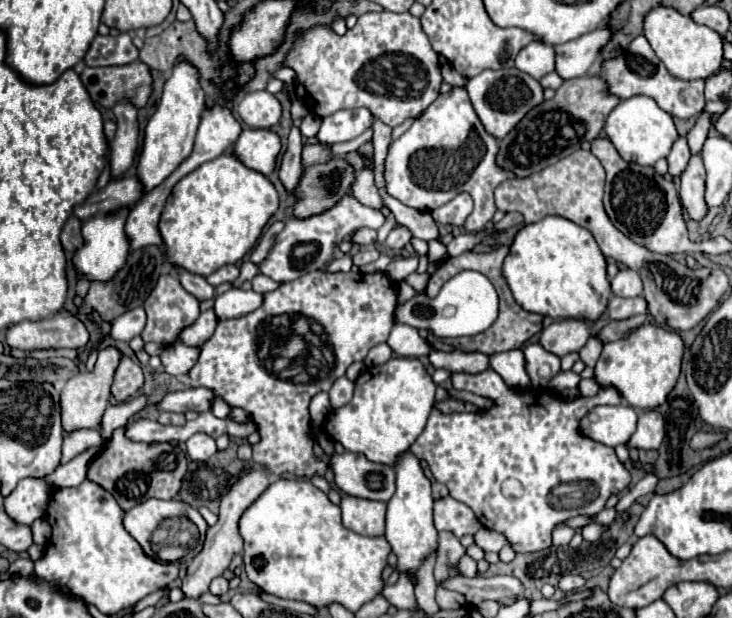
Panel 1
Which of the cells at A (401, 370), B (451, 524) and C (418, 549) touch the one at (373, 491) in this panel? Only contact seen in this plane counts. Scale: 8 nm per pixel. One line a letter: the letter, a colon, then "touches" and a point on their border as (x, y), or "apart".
A: touches (367, 458)
B: apart
C: touches (395, 484)

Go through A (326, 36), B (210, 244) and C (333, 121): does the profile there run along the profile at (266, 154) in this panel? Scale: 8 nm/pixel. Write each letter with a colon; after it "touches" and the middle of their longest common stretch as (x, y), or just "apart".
A: apart
B: touches (245, 164)
C: apart

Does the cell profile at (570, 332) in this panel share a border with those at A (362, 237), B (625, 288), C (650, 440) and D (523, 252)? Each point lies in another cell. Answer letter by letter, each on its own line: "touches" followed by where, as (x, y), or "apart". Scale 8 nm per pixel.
A: apart
B: apart
C: apart
D: touches (575, 318)

